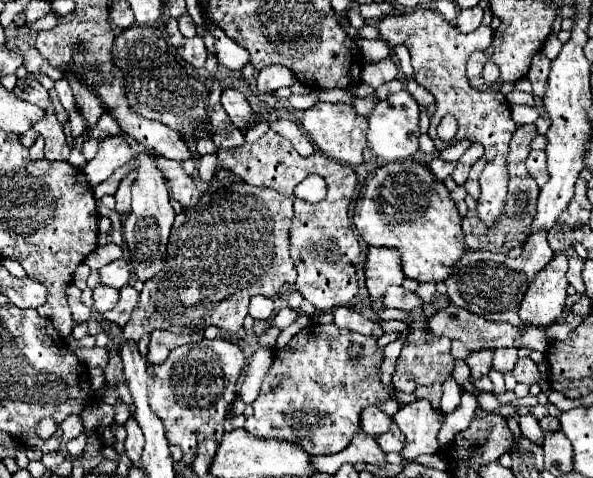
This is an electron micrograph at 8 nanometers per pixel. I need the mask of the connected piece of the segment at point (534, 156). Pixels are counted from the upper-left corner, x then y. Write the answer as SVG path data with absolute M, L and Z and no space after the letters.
M531 150L527 158L527 172L537 180L539 186L543 186L549 178L547 174L547 162L545 162L545 150Z

